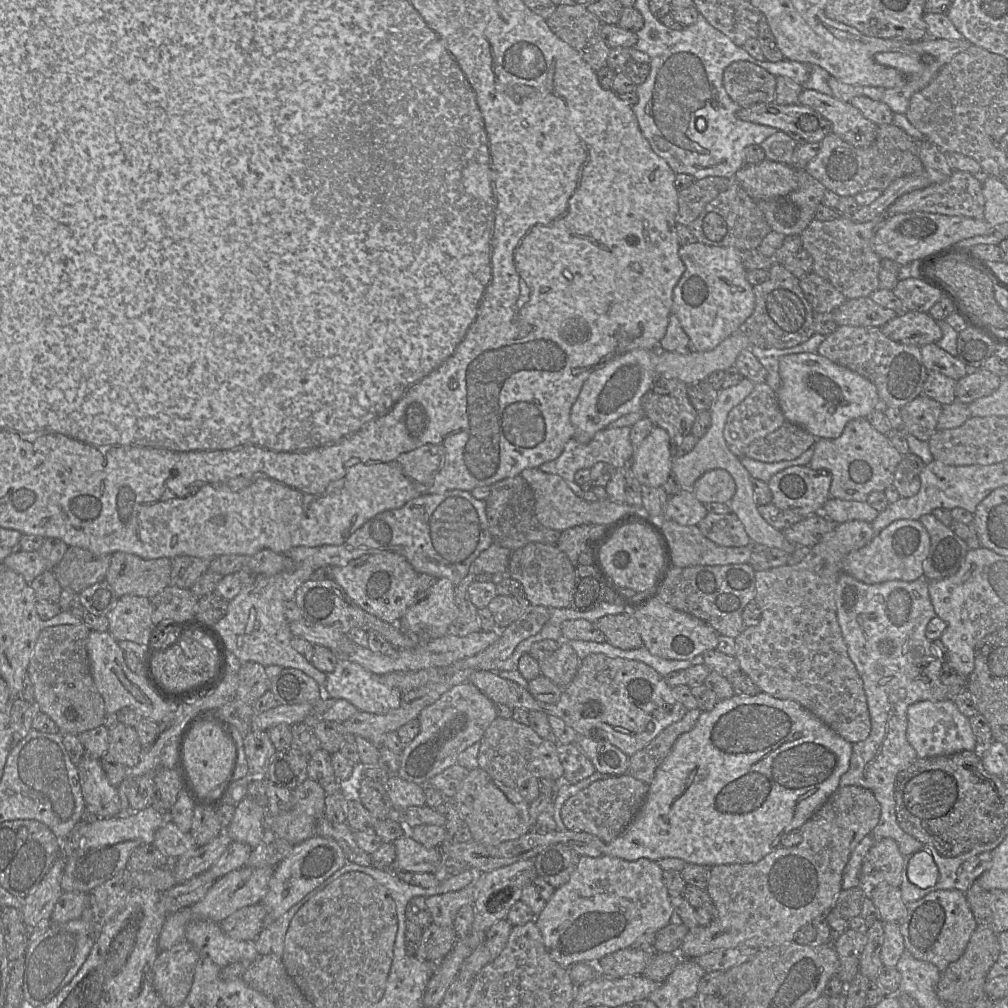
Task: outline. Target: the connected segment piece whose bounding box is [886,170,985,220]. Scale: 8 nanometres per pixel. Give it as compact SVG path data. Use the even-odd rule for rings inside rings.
M953 170L951 176L946 181L906 193L899 197L887 209L886 215L893 216L920 211L982 220L984 219L984 210L983 184L969 172Z

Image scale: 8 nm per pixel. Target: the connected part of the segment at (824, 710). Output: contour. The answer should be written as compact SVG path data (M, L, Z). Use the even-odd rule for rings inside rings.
M851 520L839 523L809 549L801 562L755 572L754 602L760 609L761 618L758 624L745 627L735 638L735 657L739 668L759 687L760 692L797 702L851 744L869 736L871 722L862 680L848 656L838 624L836 588L844 558L868 544L873 537L874 531L869 522Z

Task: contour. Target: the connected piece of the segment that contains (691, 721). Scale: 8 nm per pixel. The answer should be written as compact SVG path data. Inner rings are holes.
M698 708L687 711L680 721L665 728L646 747L631 755L628 774L649 785L657 768L670 753L676 740L694 727L701 712Z

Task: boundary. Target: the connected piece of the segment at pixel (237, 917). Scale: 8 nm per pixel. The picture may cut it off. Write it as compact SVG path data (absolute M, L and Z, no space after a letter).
M257 903L243 907L219 922L223 932L236 940L253 942L266 925L267 909Z

